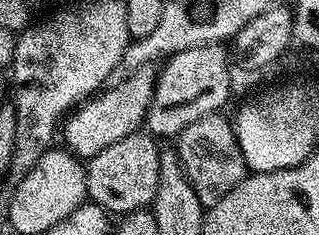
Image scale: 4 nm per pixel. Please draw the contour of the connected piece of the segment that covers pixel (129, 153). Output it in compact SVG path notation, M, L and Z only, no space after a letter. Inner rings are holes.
M137 133L114 141L102 153L86 163L86 189L88 199L106 212L119 217L129 211L143 211L151 208L158 193L158 165L160 164L161 144L148 133Z

